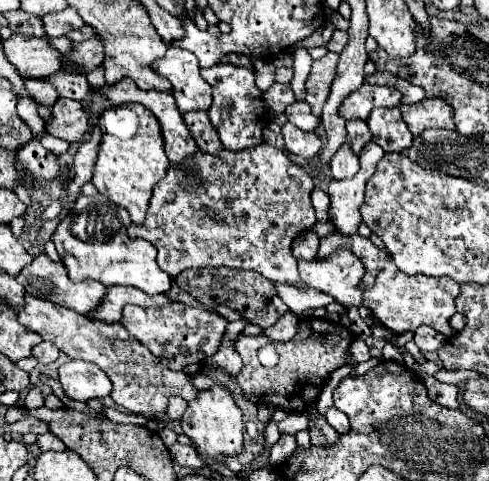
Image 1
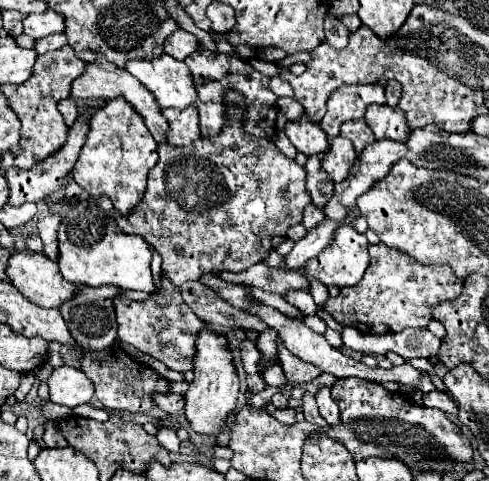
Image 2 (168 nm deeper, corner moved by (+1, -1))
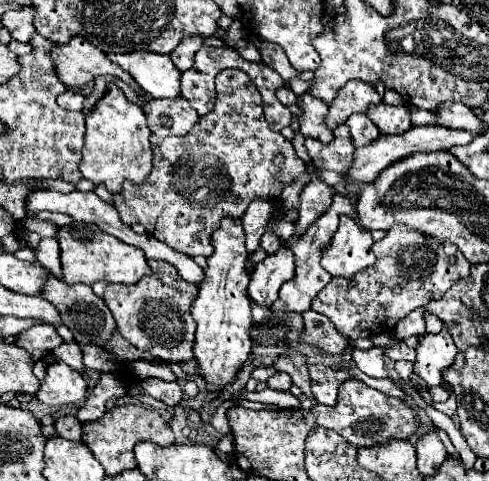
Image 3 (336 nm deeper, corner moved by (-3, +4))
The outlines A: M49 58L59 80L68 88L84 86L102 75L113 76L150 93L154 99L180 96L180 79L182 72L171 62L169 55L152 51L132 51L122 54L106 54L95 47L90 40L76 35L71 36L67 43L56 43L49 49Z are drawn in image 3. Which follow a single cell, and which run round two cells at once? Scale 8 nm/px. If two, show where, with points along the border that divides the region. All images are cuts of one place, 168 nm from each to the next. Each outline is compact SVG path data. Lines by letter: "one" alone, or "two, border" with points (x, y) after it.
A: two, border (108, 54), (107, 57), (112, 62), (118, 64), (139, 86)

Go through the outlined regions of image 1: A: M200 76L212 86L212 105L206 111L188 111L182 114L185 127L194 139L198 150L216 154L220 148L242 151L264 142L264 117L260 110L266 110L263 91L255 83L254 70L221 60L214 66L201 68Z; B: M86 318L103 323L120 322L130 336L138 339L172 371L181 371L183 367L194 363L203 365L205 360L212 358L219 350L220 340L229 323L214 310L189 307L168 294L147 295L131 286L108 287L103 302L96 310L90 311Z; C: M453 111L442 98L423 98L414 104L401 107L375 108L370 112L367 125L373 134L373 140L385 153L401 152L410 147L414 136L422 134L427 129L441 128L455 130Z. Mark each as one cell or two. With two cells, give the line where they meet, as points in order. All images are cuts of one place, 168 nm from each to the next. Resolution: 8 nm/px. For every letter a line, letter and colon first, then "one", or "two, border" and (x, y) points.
A: two, border (207, 112), (209, 122), (223, 147)
B: two, border (174, 300), (167, 305), (151, 307), (128, 303), (121, 310), (119, 321)
C: two, border (401, 107), (402, 118), (414, 135)

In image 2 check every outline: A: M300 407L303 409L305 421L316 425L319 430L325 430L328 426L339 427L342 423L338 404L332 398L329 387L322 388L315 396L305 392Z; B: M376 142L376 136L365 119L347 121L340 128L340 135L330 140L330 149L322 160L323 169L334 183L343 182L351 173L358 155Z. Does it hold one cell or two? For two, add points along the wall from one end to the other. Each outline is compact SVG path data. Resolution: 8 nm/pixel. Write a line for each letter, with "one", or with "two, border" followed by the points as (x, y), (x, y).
A: two, border (315, 396), (314, 400), (317, 404), (318, 412), (328, 425)
B: two, border (339, 135), (346, 137), (358, 154)

